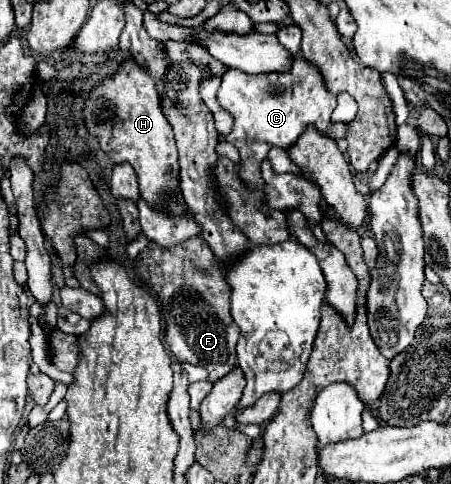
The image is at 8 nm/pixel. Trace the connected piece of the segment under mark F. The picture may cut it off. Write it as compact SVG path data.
M190 237L170 249L148 247L136 263L136 279L156 293L162 315L166 317L168 351L180 363L194 363L208 371L208 381L218 381L236 369L238 325L230 315L230 293L218 259L202 239Z

